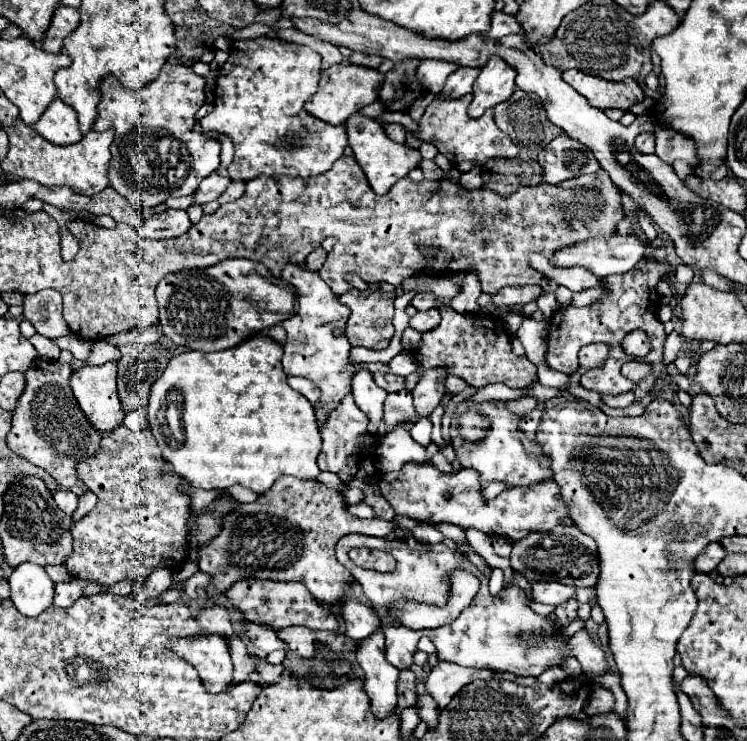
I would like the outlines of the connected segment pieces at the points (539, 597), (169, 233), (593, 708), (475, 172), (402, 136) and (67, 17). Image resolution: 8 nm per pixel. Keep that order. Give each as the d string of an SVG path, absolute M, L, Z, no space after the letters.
M530 582L530 590L532 590L532 600L552 606L558 606L560 602L566 602L568 598L574 596L574 588L560 586L560 582Z
M166 208L160 214L148 218L142 226L144 238L176 238L182 236L192 226L186 210Z
M598 688L592 692L592 696L588 698L586 706L584 706L588 716L594 714L608 714L614 710L614 694L608 688Z
M474 166L472 170L462 172L462 174L460 174L460 184L462 184L466 190L482 188L482 170L480 170L478 166Z
M386 124L384 130L386 130L388 138L392 138L394 142L406 142L406 130L404 130L404 126L400 126L400 124Z
M60 6L56 8L54 16L52 16L52 22L44 34L44 40L42 40L42 48L46 52L60 52L62 50L62 42L64 38L78 26L80 22L80 14L76 8L70 8L70 6Z

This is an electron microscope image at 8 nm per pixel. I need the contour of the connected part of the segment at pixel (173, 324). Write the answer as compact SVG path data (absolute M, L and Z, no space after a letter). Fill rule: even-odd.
M234 258L202 270L168 274L156 288L160 328L174 344L200 352L228 350L284 318L296 314L296 294L288 284L276 284L250 270L248 260Z

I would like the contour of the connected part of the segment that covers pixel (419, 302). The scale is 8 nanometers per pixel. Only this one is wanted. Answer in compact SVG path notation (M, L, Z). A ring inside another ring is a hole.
M420 292L420 294L416 294L414 296L414 300L412 300L412 306L416 308L416 310L426 310L426 308L436 308L436 296L432 294L432 292Z

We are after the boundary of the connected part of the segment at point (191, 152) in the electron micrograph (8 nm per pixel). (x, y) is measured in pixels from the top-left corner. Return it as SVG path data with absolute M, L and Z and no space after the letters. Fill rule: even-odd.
M166 62L160 70L160 76L152 80L142 90L128 90L118 82L116 76L108 74L100 82L100 104L98 118L93 129L104 132L108 128L116 130L112 144L112 162L110 162L110 186L126 196L140 210L146 206L158 206L166 198L180 198L192 194L204 176L212 174L220 166L220 142L194 130L196 112L204 104L204 84L206 80L186 64Z

